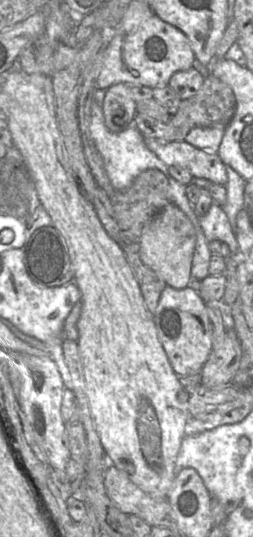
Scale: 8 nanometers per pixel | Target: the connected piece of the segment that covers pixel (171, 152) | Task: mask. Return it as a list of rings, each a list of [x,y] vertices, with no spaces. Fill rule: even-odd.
[[[144,137],[145,144],[167,166],[180,166],[194,178],[208,179],[212,183],[226,185],[226,165],[218,154],[209,154],[186,141],[161,143]]]

